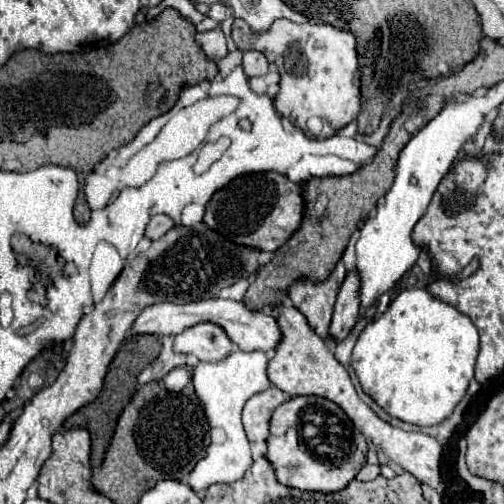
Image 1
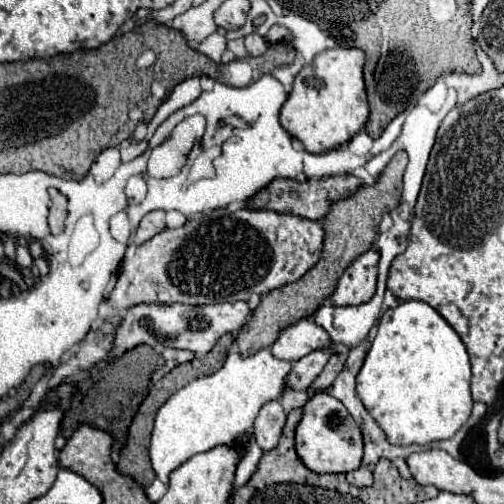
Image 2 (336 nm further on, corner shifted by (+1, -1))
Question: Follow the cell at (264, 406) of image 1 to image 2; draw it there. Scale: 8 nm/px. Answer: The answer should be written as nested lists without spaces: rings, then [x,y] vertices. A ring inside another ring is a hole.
[[[272,400],[260,408],[258,418],[254,422],[254,438],[264,452],[272,450],[278,444],[284,424],[286,424],[286,414],[278,404],[278,400]]]

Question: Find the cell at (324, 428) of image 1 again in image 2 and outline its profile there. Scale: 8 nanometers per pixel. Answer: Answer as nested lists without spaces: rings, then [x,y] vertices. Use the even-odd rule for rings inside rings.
[[[318,392],[304,406],[304,416],[296,428],[296,452],[302,462],[314,472],[346,474],[356,470],[362,462],[362,432],[342,402],[338,402],[328,392]]]

